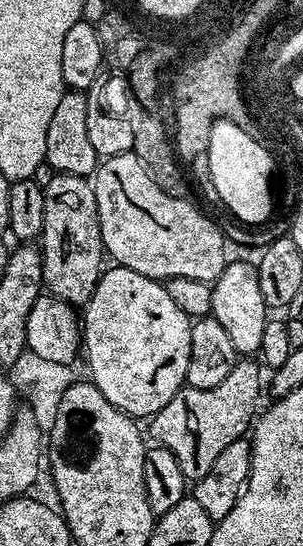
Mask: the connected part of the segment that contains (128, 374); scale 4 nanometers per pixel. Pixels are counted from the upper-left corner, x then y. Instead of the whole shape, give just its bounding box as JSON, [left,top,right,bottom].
[80,264,192,419]

